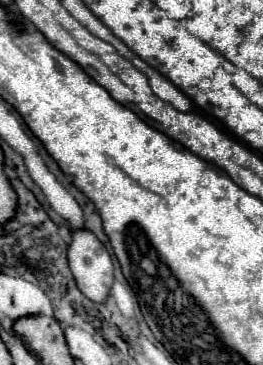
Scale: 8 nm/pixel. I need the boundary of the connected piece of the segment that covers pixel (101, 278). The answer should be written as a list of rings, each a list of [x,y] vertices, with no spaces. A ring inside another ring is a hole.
[[[73,229],[67,261],[79,291],[95,303],[105,301],[113,285],[113,263],[95,233],[89,229]]]

